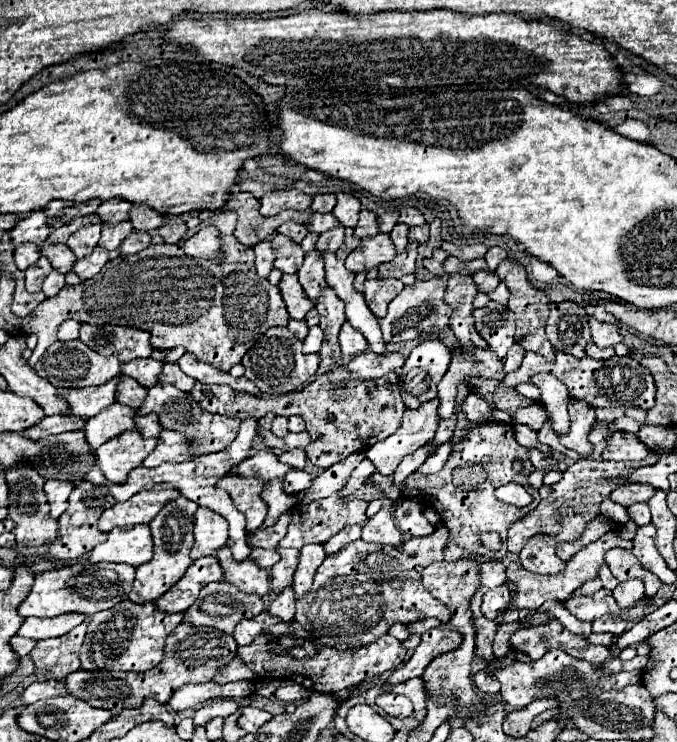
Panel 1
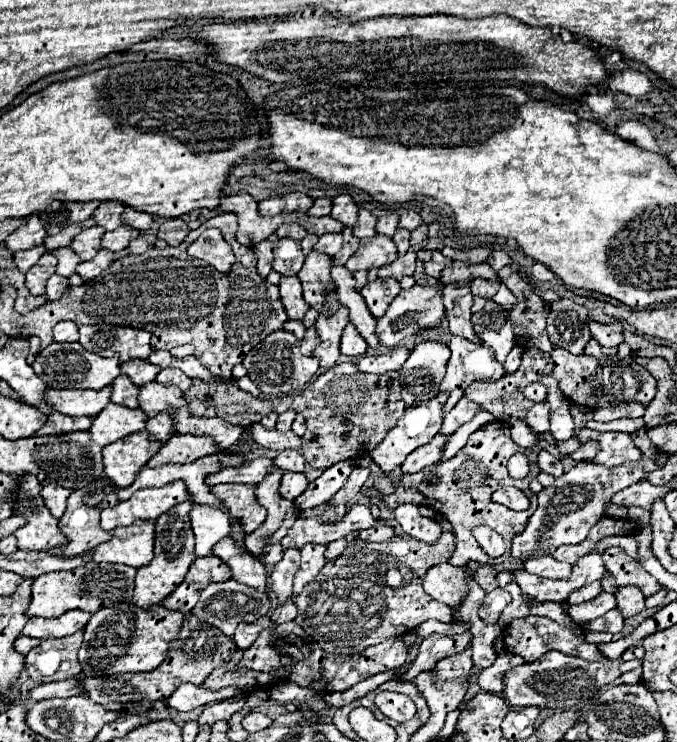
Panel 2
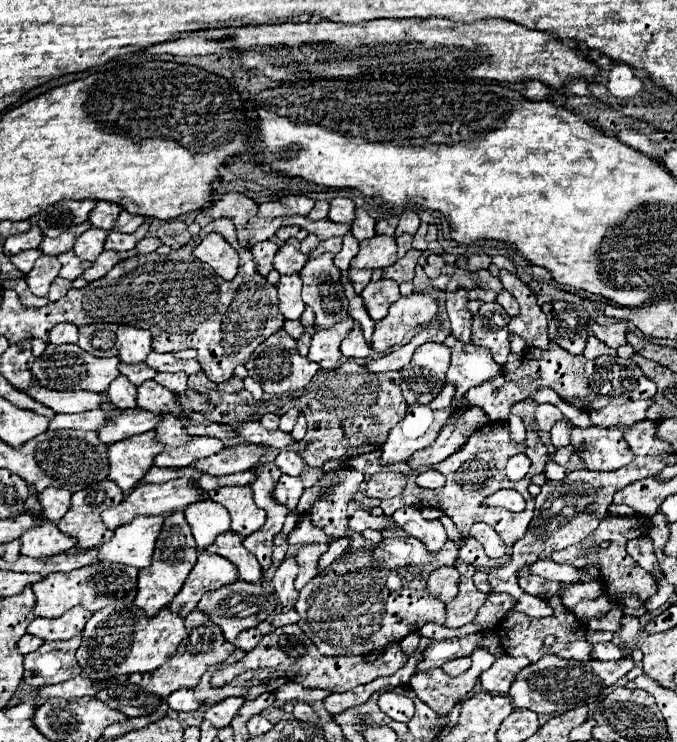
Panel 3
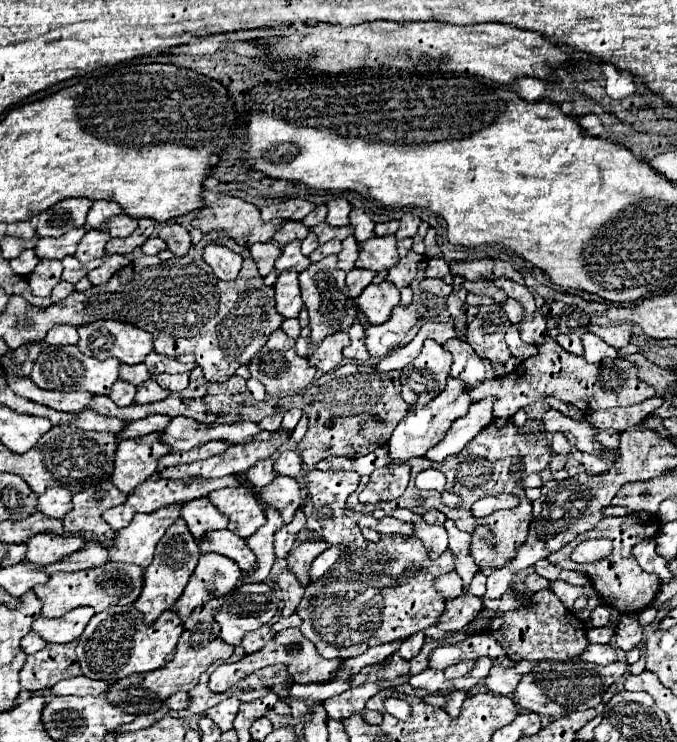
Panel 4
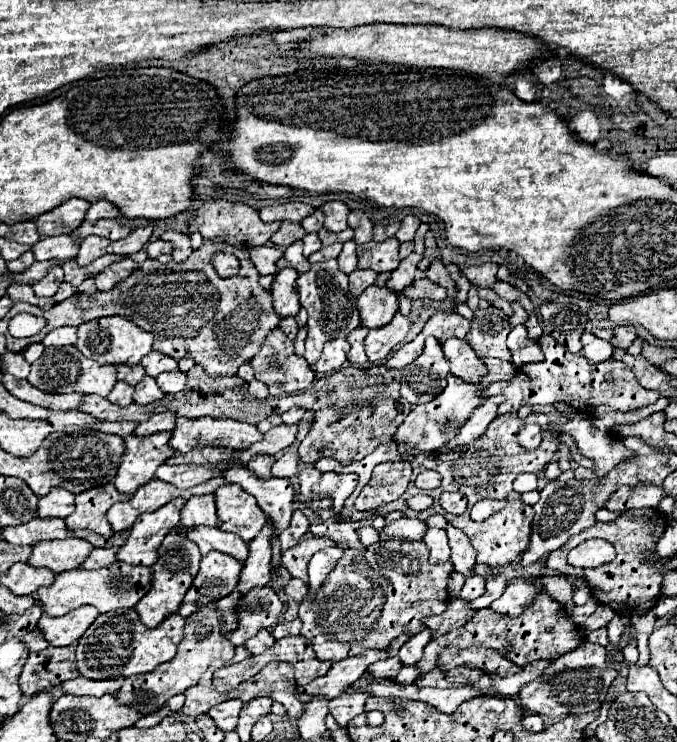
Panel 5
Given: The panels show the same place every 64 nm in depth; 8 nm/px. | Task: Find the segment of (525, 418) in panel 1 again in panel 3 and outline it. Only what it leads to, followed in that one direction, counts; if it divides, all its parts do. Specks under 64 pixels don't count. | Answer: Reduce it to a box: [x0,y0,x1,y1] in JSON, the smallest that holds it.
[534,404,562,432]

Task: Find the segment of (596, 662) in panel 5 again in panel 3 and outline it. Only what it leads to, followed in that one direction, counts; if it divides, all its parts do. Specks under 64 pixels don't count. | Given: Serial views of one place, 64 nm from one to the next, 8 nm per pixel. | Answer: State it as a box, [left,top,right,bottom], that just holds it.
[592,642,624,660]

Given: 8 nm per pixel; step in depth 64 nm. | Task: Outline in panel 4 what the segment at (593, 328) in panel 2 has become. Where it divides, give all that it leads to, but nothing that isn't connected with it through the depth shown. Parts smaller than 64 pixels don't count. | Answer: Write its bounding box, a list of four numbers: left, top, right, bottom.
[590,324,632,348]

